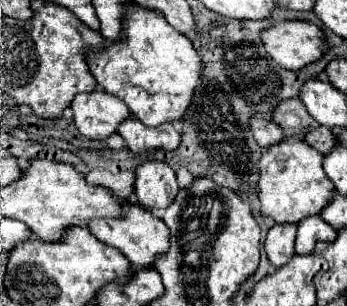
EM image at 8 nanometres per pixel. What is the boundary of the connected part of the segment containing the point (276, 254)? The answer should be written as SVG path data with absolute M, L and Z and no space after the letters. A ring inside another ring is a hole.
M275 224L273 228L269 228L265 252L275 268L283 266L295 254L293 242L295 242L295 224Z

